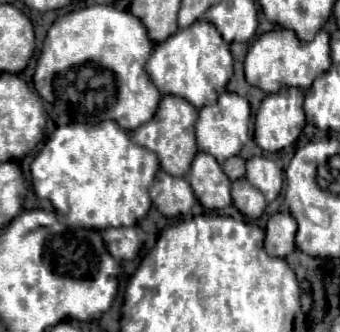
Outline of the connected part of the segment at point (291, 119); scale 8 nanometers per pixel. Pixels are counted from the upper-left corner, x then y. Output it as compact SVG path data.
M296 87L268 95L256 113L254 139L264 151L292 145L304 129L304 93Z

